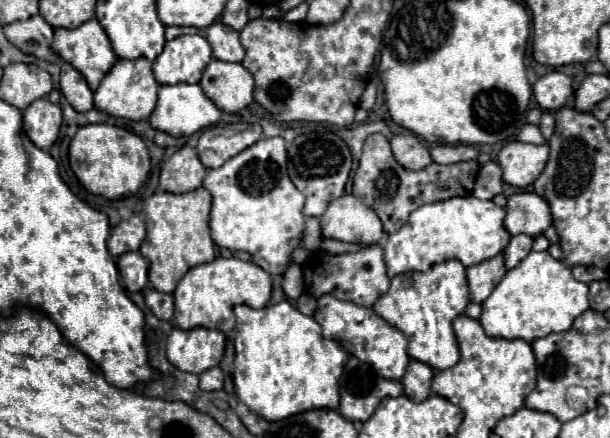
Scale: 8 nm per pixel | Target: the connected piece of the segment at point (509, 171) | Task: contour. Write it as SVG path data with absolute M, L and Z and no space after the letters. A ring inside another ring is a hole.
M511 140L499 152L499 166L503 170L503 182L515 188L527 188L539 178L549 158L549 146L535 146Z

